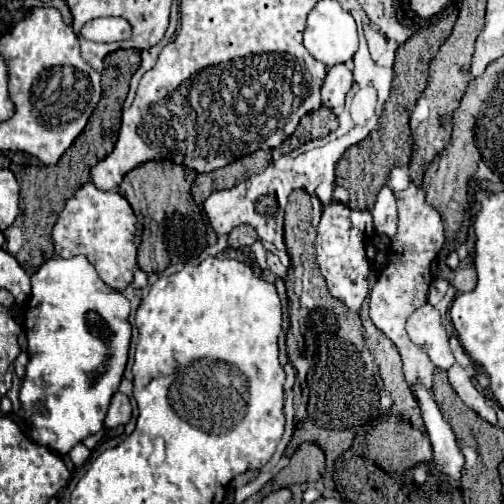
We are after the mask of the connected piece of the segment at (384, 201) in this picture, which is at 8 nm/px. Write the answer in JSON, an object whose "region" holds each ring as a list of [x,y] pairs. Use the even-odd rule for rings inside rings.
{"region":[[[383,186],[379,190],[371,216],[375,222],[375,230],[383,232],[389,240],[393,240],[393,236],[397,232],[397,206],[395,206],[395,198],[393,198],[393,190],[389,186]]]}

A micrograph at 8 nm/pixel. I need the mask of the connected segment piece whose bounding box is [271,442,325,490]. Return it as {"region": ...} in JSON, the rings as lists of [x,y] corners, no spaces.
{"region":[[[301,444],[299,450],[291,456],[291,462],[287,468],[283,468],[273,480],[271,490],[289,488],[303,482],[317,482],[321,478],[321,472],[325,468],[325,454],[315,444]]]}

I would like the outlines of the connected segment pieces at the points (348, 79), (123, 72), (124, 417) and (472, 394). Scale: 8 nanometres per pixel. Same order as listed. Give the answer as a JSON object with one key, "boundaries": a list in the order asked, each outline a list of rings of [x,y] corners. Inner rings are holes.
{"boundaries":[[[[339,64],[339,66],[329,68],[323,88],[321,88],[323,106],[327,106],[331,110],[343,108],[345,96],[349,92],[351,84],[353,84],[353,76],[351,76],[351,68],[347,64]]],[[[117,50],[105,56],[105,70],[103,70],[103,96],[89,118],[89,124],[85,126],[83,134],[69,146],[69,152],[61,156],[61,160],[55,166],[27,166],[19,172],[19,186],[21,186],[21,204],[19,204],[19,216],[15,220],[15,226],[23,230],[23,248],[15,256],[21,268],[33,276],[41,264],[53,258],[53,238],[51,230],[57,222],[59,212],[65,208],[65,202],[75,194],[79,186],[91,180],[91,168],[105,158],[119,136],[121,128],[121,108],[129,92],[129,80],[133,72],[139,68],[141,56],[137,50]]],[[[115,392],[113,398],[111,398],[111,406],[109,406],[109,412],[107,412],[107,418],[105,418],[105,426],[107,428],[115,428],[119,424],[127,424],[127,420],[131,418],[131,402],[125,394],[121,392]]],[[[453,336],[451,338],[451,350],[455,354],[455,364],[449,368],[449,384],[453,386],[453,390],[457,392],[457,396],[471,408],[475,410],[483,420],[487,420],[489,424],[497,424],[497,416],[495,410],[487,404],[483,392],[475,386],[473,376],[475,376],[475,366],[471,362],[471,358],[465,354],[461,342]]]]}

